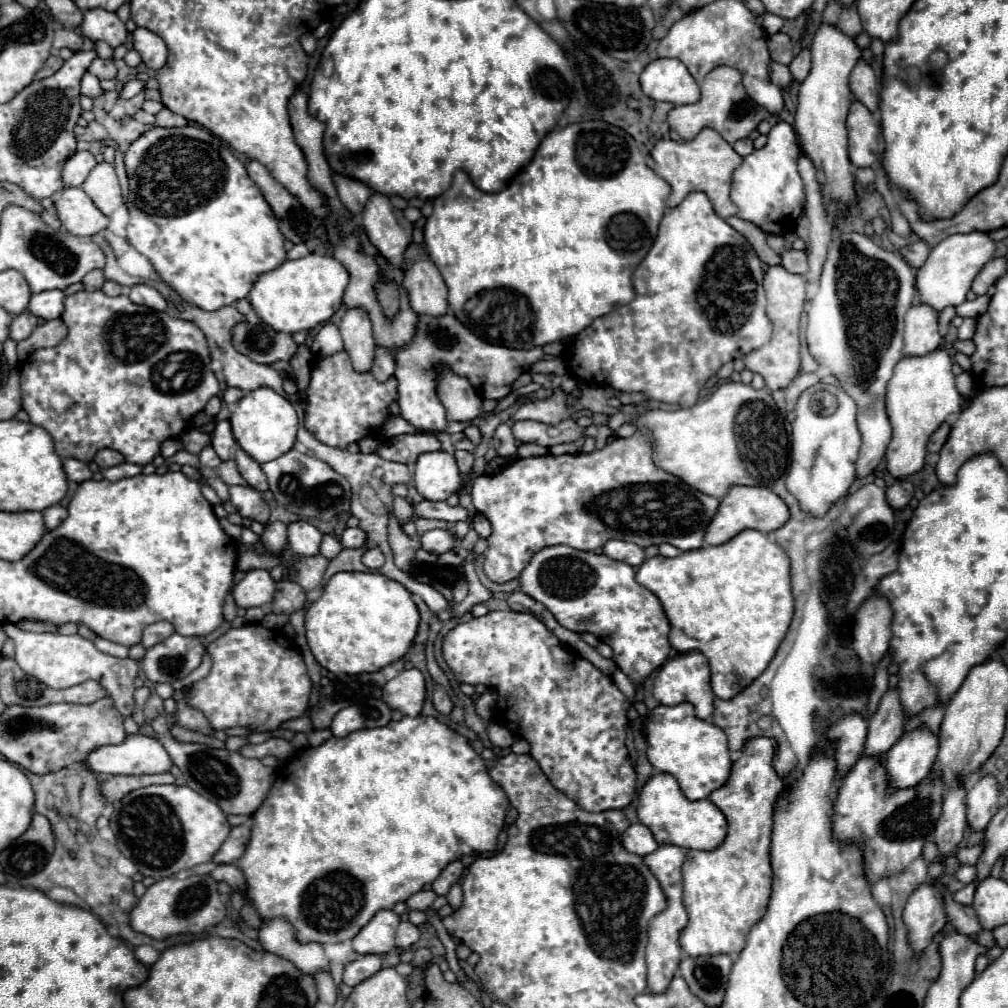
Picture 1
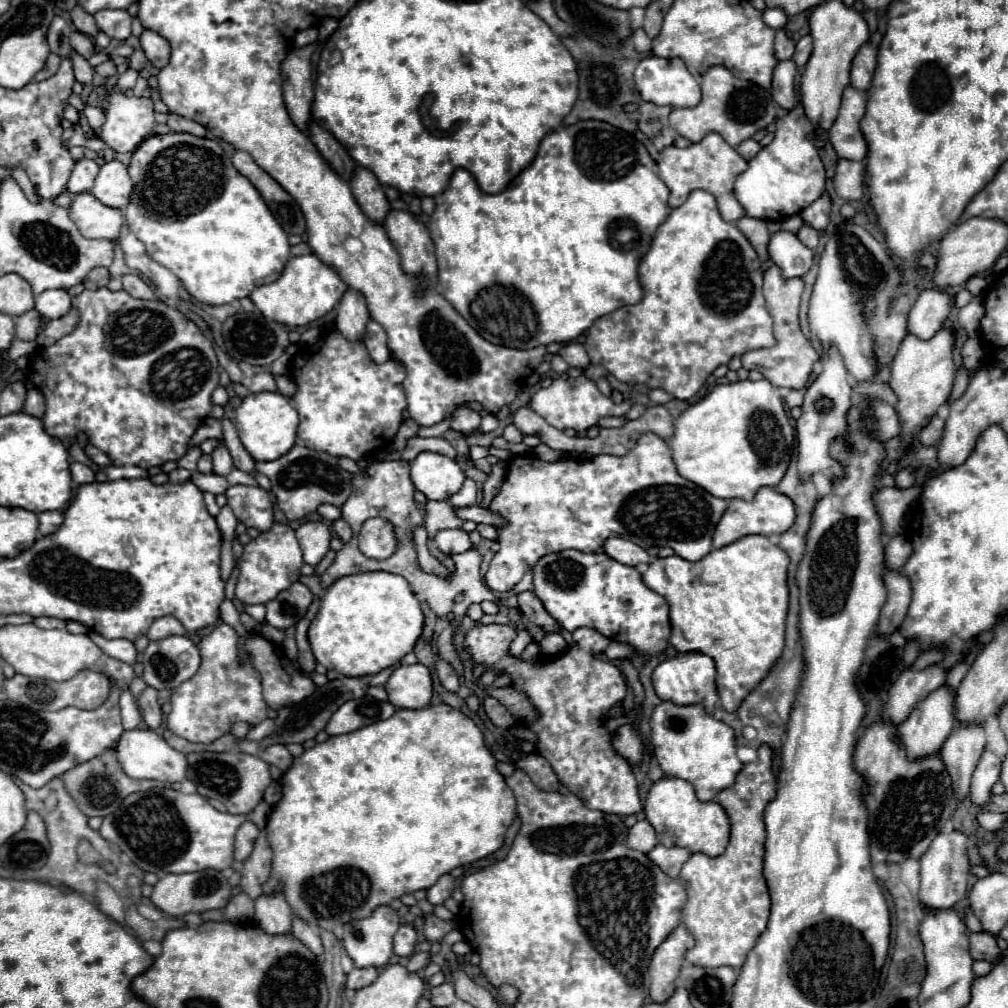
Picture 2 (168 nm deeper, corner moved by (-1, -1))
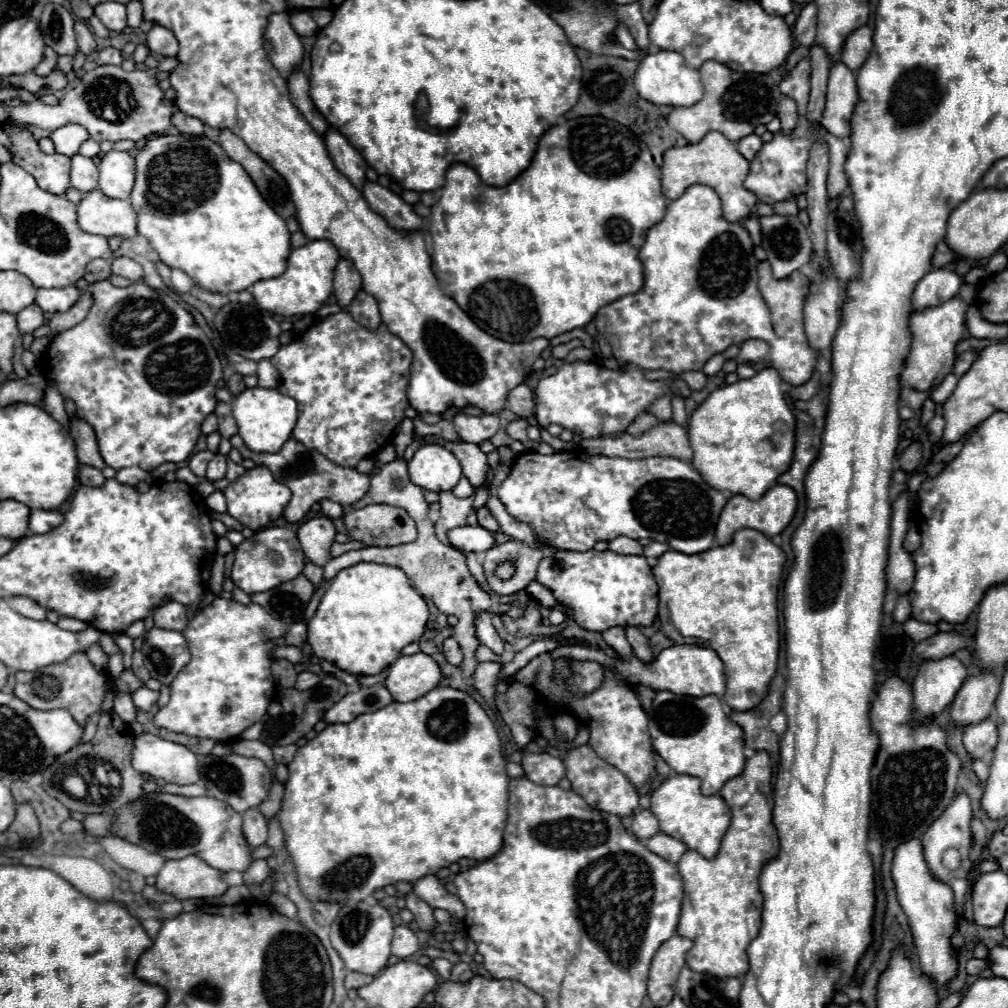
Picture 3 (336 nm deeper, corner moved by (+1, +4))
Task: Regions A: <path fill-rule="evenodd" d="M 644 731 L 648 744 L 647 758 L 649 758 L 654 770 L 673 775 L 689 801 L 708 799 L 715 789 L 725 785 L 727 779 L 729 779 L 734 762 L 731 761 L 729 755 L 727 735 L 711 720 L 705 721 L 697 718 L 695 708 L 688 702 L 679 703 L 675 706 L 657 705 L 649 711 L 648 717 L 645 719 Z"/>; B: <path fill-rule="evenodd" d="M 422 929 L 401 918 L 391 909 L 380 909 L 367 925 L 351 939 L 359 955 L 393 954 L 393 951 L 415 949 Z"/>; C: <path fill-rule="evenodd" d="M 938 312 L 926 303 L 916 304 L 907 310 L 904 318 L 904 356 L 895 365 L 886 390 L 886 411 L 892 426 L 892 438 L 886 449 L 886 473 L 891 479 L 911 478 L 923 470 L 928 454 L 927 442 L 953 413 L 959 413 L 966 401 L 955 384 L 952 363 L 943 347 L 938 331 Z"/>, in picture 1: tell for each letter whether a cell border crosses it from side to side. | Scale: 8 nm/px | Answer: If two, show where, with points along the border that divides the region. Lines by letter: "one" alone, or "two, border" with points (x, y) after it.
A: one
B: two, border (401, 918), (395, 929), (394, 945), (397, 950)
C: two, border (942, 347), (919, 355), (908, 354), (904, 356)

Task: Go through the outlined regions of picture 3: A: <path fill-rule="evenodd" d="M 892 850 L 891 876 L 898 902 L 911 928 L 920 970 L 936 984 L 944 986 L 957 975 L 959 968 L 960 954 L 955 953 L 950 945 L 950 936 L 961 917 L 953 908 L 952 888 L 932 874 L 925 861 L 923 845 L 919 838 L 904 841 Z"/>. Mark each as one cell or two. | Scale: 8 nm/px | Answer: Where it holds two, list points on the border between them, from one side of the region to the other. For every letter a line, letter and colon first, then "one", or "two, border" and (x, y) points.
A: one

